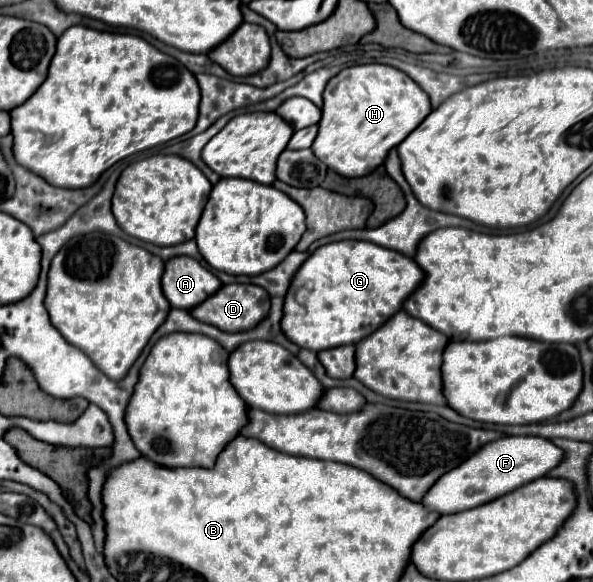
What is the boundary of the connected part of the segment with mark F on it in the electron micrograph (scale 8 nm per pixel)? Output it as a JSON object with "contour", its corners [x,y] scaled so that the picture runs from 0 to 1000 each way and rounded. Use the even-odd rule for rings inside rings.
{"contour":[[[907,749],[840,753],[813,766],[813,773],[806,773],[806,780],[796,780],[786,794],[779,794],[779,801],[769,801],[766,808],[759,808],[759,814],[739,821],[739,828],[732,828],[732,835],[712,856],[712,866],[739,883],[766,883],[803,873],[870,842],[887,828],[921,818],[921,811],[941,797],[941,787],[948,787],[948,773],[941,773],[927,756]]]}

